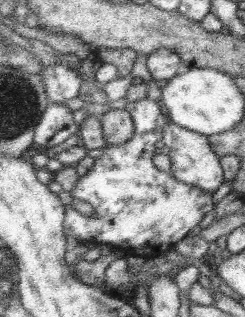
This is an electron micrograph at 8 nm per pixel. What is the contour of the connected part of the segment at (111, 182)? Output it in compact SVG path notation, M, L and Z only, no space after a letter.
M146 97L141 101L127 102L125 109L130 113L134 123L133 135L124 144L106 144L101 156L93 159L90 170L81 174L70 192L75 199L89 202L94 213L84 216L71 204L64 205L63 234L65 238L73 237L82 242L106 243L109 247L120 249L126 255L156 258L173 249L176 242L188 236L199 223L205 223L210 218L214 209L213 196L199 187L181 182L171 175L171 172L161 171L153 164L155 143L162 139L164 125L170 121L160 103Z

